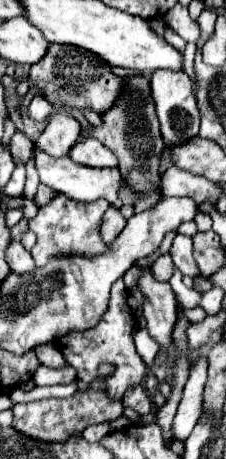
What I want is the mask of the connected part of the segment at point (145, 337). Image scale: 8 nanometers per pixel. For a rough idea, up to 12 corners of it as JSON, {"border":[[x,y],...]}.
{"border":[[143,318],[135,330],[135,346],[151,370],[159,346],[151,340]]}

